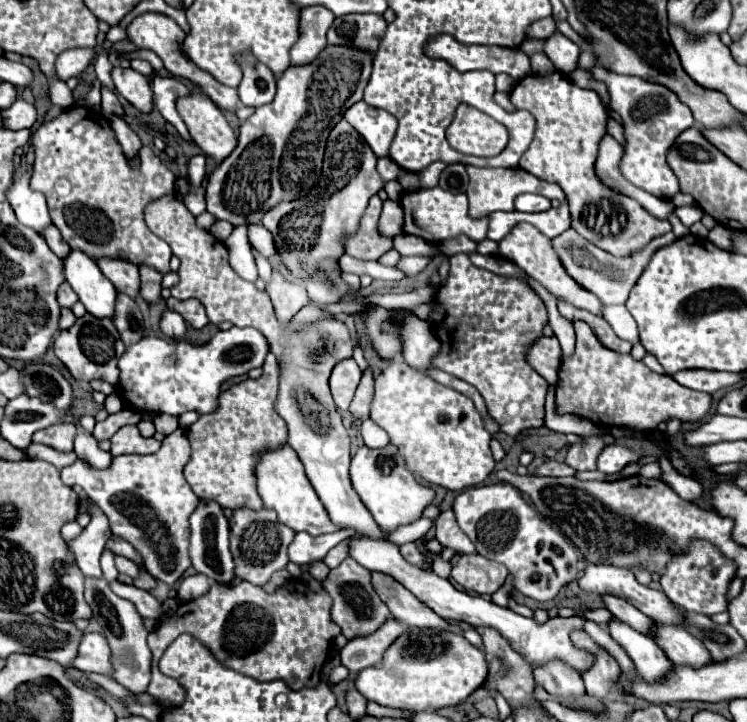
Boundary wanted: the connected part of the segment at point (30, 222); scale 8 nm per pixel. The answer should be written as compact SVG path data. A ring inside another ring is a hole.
M31 145L26 153L27 171L21 177L13 179L11 187L7 189L7 201L11 203L19 223L23 223L35 231L43 231L47 225L51 225L51 217L49 217L47 201L43 199L43 193L33 191L29 187L34 159L34 149Z

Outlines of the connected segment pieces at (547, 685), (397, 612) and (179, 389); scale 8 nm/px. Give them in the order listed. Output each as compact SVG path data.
M549 661L543 665L533 665L535 681L553 697L583 697L585 687L579 671L563 661Z
M371 573L371 585L377 591L379 599L389 607L391 615L407 627L431 627L431 629L451 629L445 619L427 611L423 603L417 603L401 583L385 573Z
M231 327L229 331L217 331L205 345L191 345L187 341L169 343L161 337L147 335L141 341L127 347L119 359L119 383L117 393L133 411L153 415L181 415L185 411L197 411L199 415L213 413L219 405L221 385L237 375L245 375L255 367L261 367L269 353L263 335L251 327Z

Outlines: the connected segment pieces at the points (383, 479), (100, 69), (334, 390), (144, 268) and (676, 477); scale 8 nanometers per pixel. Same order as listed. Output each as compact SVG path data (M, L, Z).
M387 445L383 449L359 447L355 457L351 459L351 485L357 491L359 499L365 503L373 519L383 531L393 531L399 525L413 523L421 517L421 511L435 499L435 491L423 483L419 483L405 467L403 457L395 447Z
M99 53L99 59L95 61L95 73L97 73L97 79L101 81L101 85L105 85L105 87L109 87L109 89L113 89L111 69L113 69L113 65L111 65L107 53L105 53L105 55Z
M347 359L347 361L335 365L329 385L331 385L331 395L333 395L337 409L345 411L349 407L353 393L359 385L359 379L361 379L361 369L357 367L355 359Z
M139 265L139 275L141 275L141 297L149 303L155 303L161 299L161 273L155 271L149 265Z
M665 457L659 459L659 465L661 465L661 471L663 471L661 481L665 481L681 499L693 501L693 499L697 499L697 497L703 495L701 485L699 485L695 479L681 475Z

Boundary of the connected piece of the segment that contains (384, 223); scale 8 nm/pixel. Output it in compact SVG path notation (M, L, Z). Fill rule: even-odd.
M385 201L383 203L383 213L381 213L381 221L379 221L379 229L383 231L383 235L399 235L403 229L403 209L397 201Z

